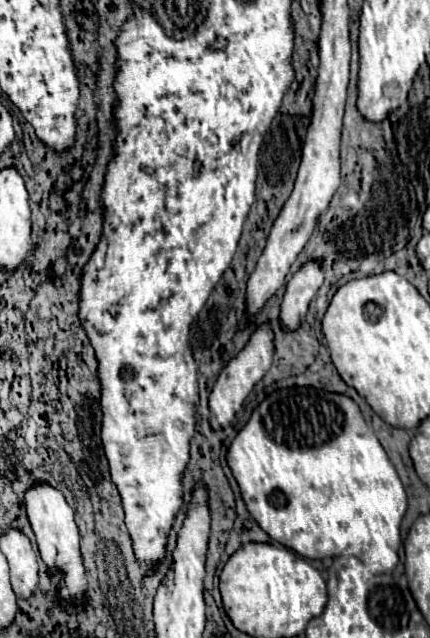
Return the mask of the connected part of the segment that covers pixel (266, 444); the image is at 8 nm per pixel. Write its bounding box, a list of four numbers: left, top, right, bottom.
[226,387,406,575]

